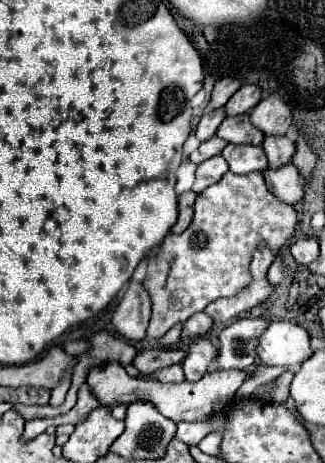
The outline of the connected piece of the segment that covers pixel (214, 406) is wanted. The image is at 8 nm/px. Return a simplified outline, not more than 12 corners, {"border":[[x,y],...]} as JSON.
{"border":[[121,363],[91,369],[103,407],[151,401],[171,421],[223,411],[245,371],[211,371],[197,383],[133,379]]}

